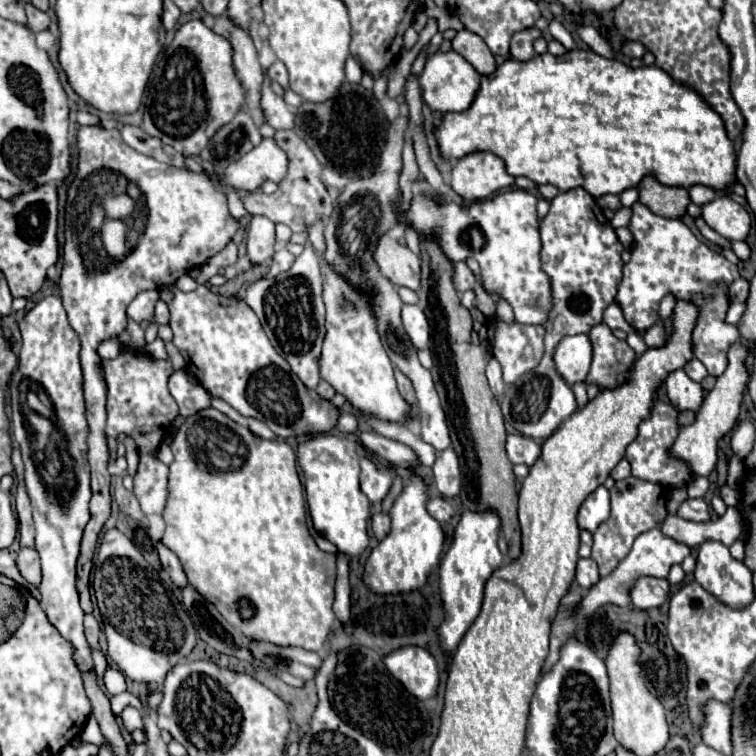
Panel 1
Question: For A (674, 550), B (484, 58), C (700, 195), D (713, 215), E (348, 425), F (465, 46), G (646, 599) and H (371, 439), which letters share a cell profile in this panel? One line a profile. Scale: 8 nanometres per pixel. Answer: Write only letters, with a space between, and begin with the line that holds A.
A
B F
C
D
E
G
H

